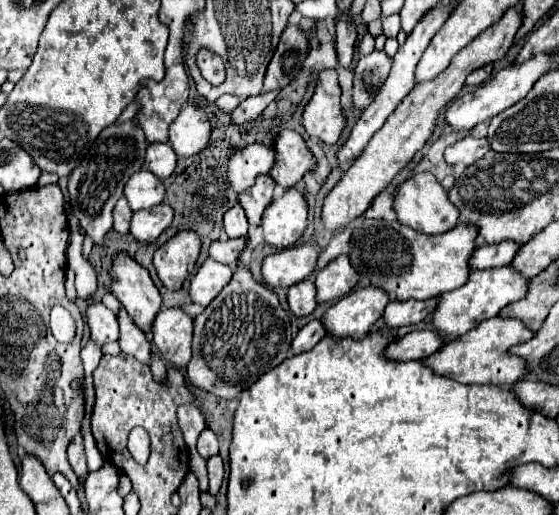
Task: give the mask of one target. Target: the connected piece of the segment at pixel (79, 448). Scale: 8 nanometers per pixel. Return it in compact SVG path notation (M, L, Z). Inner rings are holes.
M77 434L71 444L69 444L69 462L73 472L77 474L79 480L85 480L87 476L87 460L85 460L85 452L83 452L83 434Z

